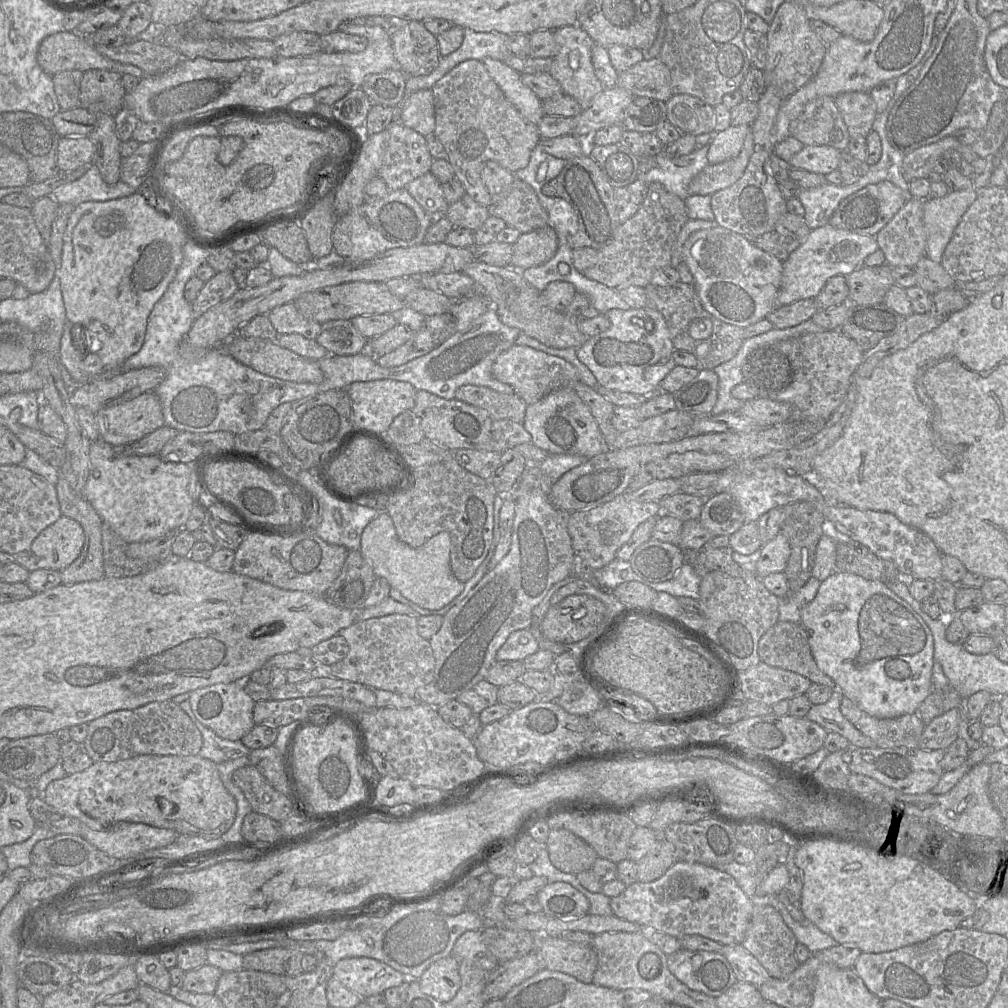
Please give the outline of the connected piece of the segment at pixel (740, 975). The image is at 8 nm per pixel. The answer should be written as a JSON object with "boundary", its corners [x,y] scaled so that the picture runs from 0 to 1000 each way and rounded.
{"boundary":[[[735,937],[717,938],[715,945],[724,955],[732,974],[753,979],[765,970],[755,955]]]}

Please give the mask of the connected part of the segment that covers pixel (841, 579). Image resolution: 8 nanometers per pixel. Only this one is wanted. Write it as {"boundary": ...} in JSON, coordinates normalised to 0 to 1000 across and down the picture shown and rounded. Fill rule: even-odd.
{"boundary":[[[825,568],[794,610],[812,663],[861,709],[877,713],[909,707],[926,685],[925,628],[880,579],[845,568]]]}

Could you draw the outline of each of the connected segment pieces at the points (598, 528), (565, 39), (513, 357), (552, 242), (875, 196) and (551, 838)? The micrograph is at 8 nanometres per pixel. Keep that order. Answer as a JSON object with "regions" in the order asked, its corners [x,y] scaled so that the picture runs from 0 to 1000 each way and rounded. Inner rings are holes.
{"regions":[[[[623,488],[611,492],[608,496],[590,504],[562,510],[562,522],[566,533],[569,549],[577,556],[577,561],[585,564],[597,563],[611,554],[612,547],[625,535],[631,524],[643,514],[654,508],[654,498],[633,498],[623,493]]],[[[574,25],[560,26],[551,30],[550,38],[553,43],[553,53],[549,56],[545,73],[555,81],[559,93],[568,96],[578,108],[581,108],[600,88],[591,76],[587,63],[590,42]]],[[[513,341],[494,352],[487,369],[491,376],[507,383],[510,390],[523,402],[535,398],[550,387],[568,385],[575,378],[572,366],[559,355]]],[[[543,223],[517,232],[509,245],[506,265],[519,269],[545,259],[553,249],[554,236],[551,228]]],[[[883,180],[862,183],[838,196],[823,215],[822,222],[844,231],[869,234],[899,199],[897,190]]],[[[559,821],[546,823],[542,840],[547,856],[560,866],[572,868],[586,863],[593,851],[583,836]]]]}

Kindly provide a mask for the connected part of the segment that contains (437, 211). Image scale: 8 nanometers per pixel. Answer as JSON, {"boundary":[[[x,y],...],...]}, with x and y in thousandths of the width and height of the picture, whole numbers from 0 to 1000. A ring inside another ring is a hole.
{"boundary":[[[428,171],[411,178],[402,188],[430,216],[440,212],[445,205],[440,196],[437,181]]]}

